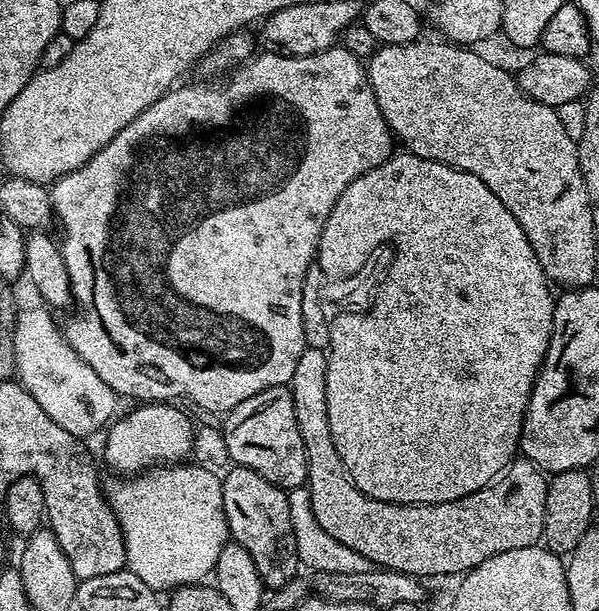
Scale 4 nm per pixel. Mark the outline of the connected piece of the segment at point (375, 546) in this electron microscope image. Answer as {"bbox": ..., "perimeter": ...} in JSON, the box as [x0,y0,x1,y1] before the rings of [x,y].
{"bbox":[287,347,549,578],"perimeter":[[[306,347],[303,354],[299,354],[299,363],[295,365],[295,374],[287,387],[293,392],[295,418],[299,422],[299,434],[303,434],[303,446],[307,454],[307,487],[311,494],[311,510],[315,510],[319,526],[323,526],[323,530],[327,530],[331,538],[339,538],[343,546],[351,546],[351,550],[363,554],[363,558],[367,558],[370,565],[406,572],[408,576],[426,578],[425,576],[456,577],[458,574],[470,572],[472,568],[479,566],[479,562],[495,554],[532,548],[544,537],[549,480],[537,465],[524,458],[514,459],[503,475],[483,490],[467,494],[463,498],[455,498],[451,502],[392,504],[376,500],[359,491],[354,486],[353,479],[345,473],[339,450],[335,450],[335,438],[331,438],[331,422],[327,422],[328,365],[326,349]]]}

